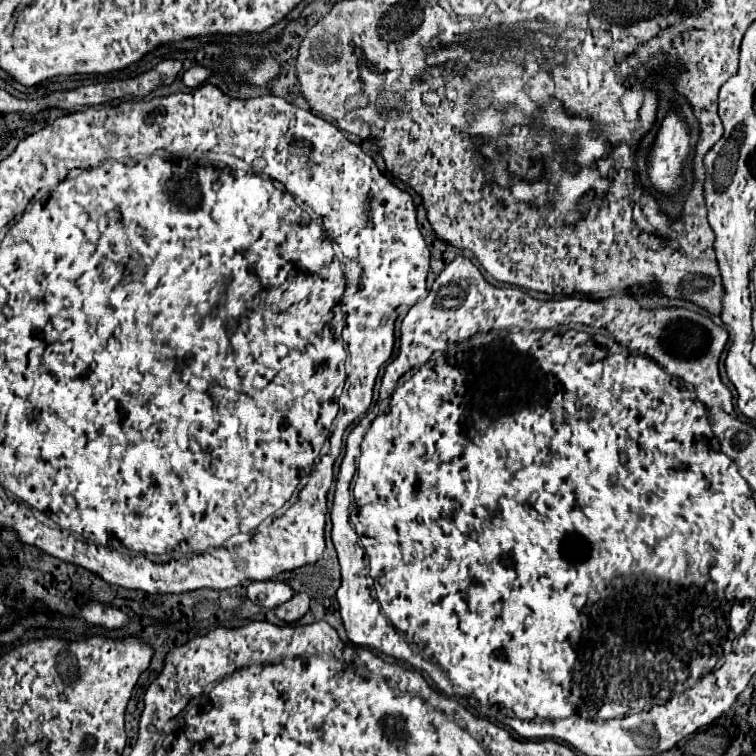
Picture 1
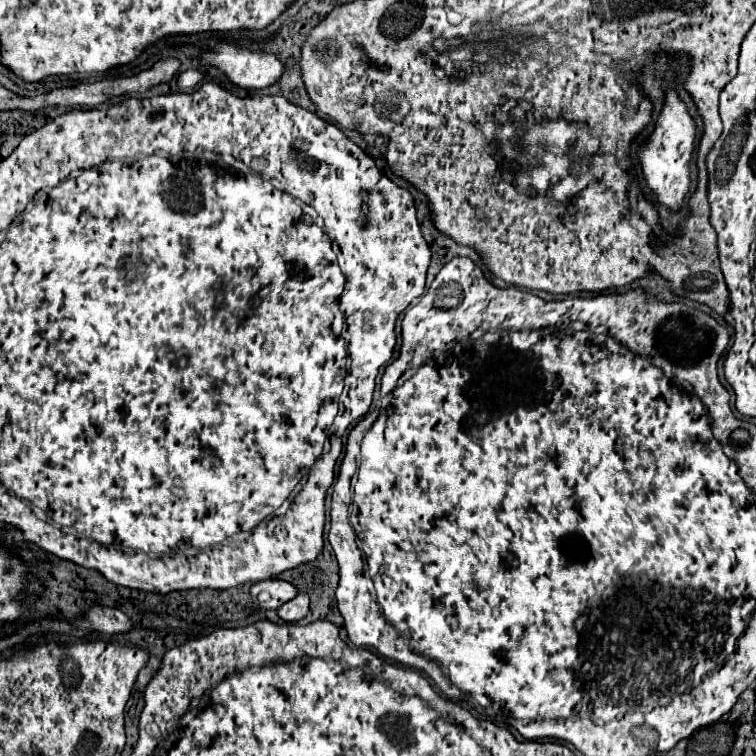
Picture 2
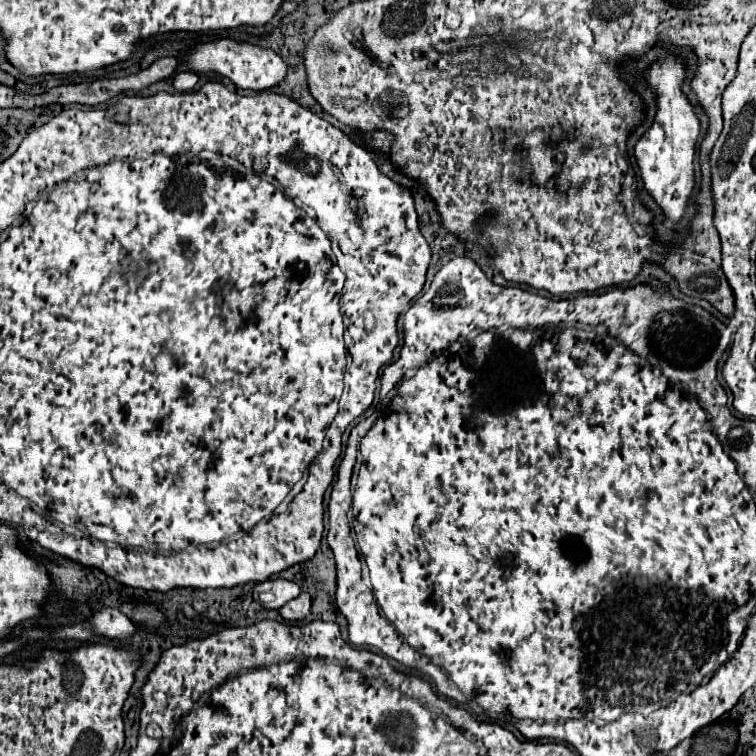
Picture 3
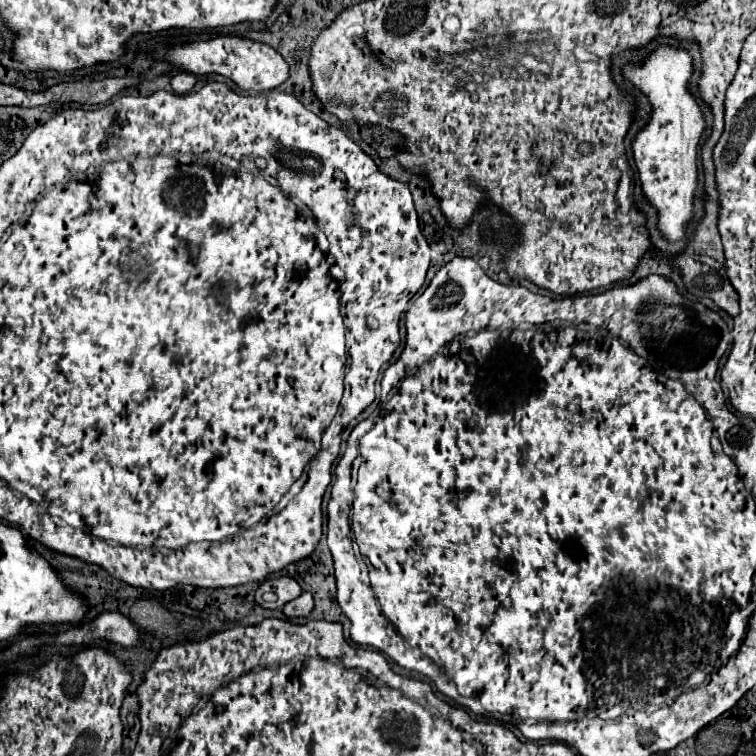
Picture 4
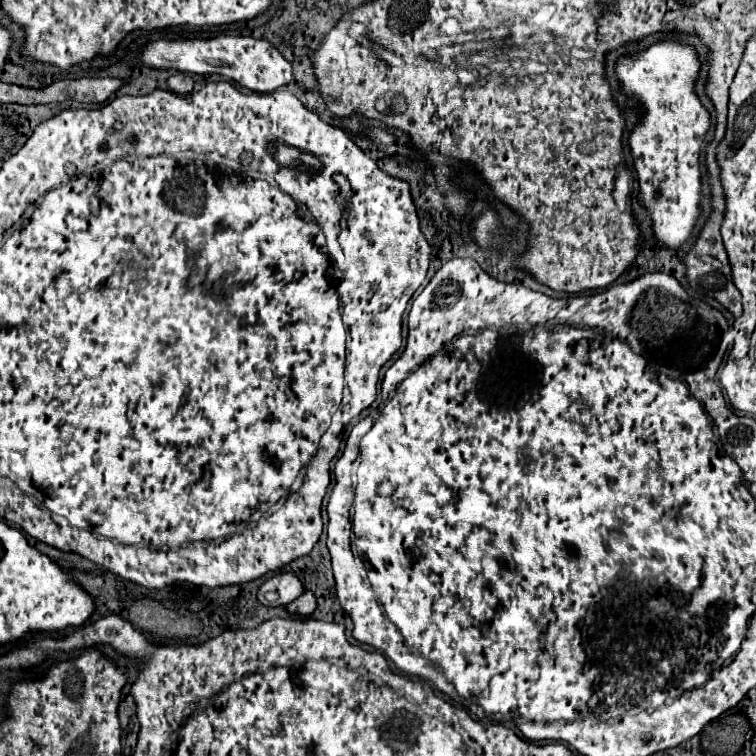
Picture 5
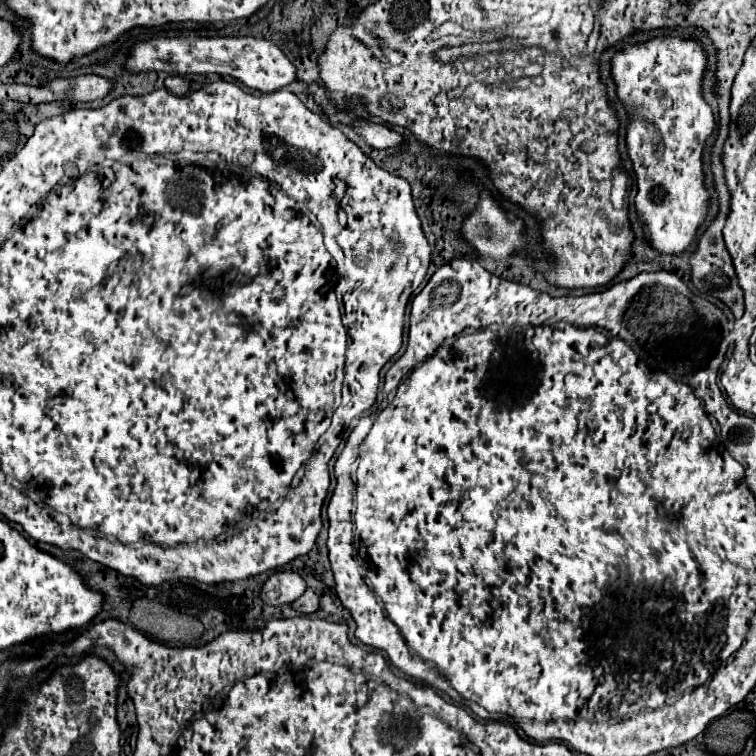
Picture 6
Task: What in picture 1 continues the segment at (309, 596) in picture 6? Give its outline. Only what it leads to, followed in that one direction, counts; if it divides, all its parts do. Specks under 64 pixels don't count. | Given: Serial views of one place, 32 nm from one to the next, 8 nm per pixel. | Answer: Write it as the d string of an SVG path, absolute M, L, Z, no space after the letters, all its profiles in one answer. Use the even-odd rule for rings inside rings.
M304 592L302 594L294 594L292 600L280 604L274 612L276 612L276 616L280 620L284 620L288 624L300 620L308 612L308 594L304 594Z

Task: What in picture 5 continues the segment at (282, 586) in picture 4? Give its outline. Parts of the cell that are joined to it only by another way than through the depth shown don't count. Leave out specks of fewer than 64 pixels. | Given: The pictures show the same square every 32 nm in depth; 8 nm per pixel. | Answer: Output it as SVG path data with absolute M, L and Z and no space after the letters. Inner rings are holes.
M276 574L268 578L260 588L258 588L258 600L264 606L276 608L276 606L286 606L288 602L296 600L304 592L302 582L294 574Z

